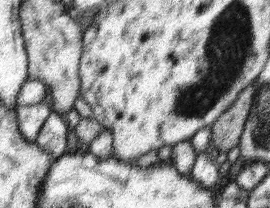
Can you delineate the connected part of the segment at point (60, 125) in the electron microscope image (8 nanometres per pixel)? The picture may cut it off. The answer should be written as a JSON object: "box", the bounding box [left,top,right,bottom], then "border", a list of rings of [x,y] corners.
{"box":[35,112,75,159],"border":[[[51,112],[35,138],[35,142],[51,154],[52,158],[57,159],[75,145],[72,136],[73,133],[65,117]]]}

